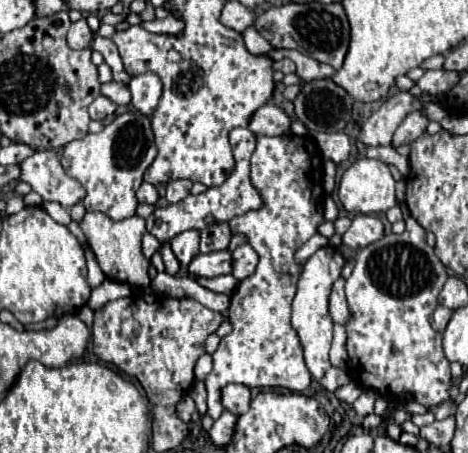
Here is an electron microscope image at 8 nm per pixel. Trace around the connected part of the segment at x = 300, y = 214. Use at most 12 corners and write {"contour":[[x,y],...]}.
{"contour":[[256,135],[262,207],[230,219],[260,261],[228,307],[206,377],[221,388],[308,389],[290,325],[324,223],[322,157],[304,135]]}

